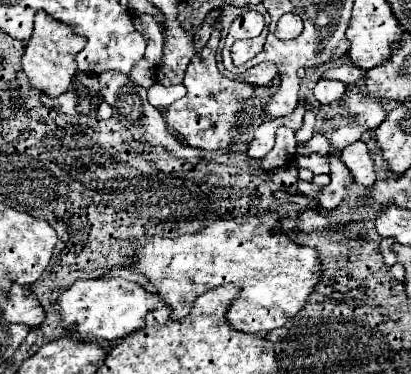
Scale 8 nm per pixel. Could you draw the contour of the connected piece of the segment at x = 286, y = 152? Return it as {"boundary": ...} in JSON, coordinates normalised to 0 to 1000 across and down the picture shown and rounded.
{"boundary":[[[681,340],[672,350],[672,382],[662,404],[637,425],[603,425],[603,441],[618,447],[623,457],[662,457],[672,447],[701,441],[715,425],[715,409],[720,409],[715,350],[701,340]]]}

